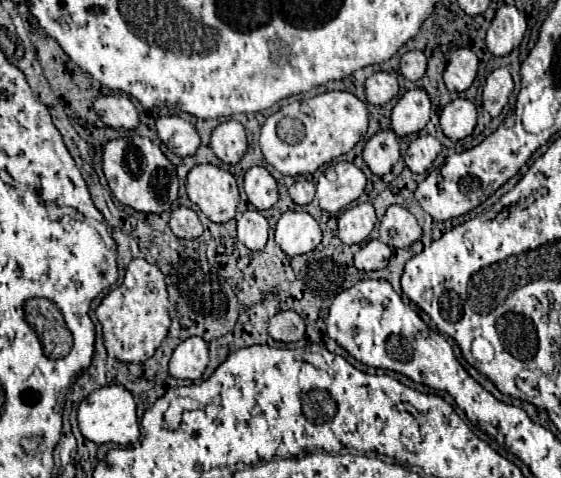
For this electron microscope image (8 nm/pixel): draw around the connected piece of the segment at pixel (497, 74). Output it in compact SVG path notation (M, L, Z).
M506 66L496 68L484 84L484 94L482 94L484 110L492 118L496 118L502 112L502 108L508 104L508 98L512 94L512 90L514 90L514 82L512 82L512 76L510 76L508 68Z

